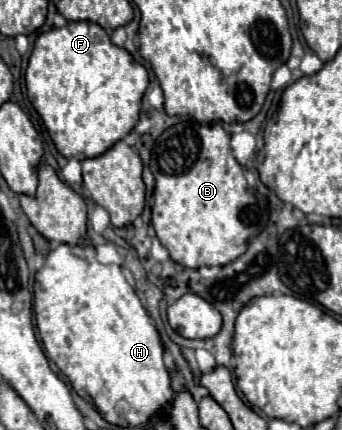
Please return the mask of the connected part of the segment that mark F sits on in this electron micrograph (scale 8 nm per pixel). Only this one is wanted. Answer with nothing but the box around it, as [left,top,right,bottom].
[25,21,149,161]

